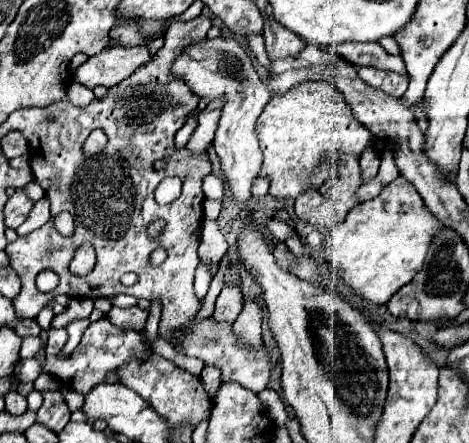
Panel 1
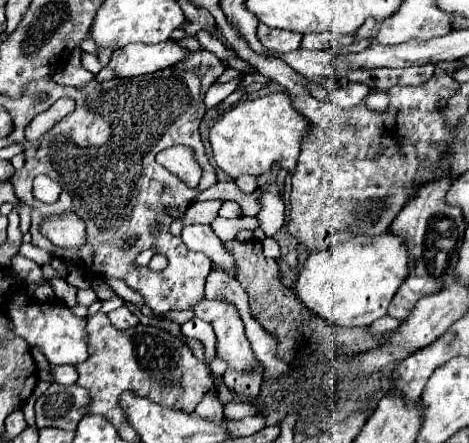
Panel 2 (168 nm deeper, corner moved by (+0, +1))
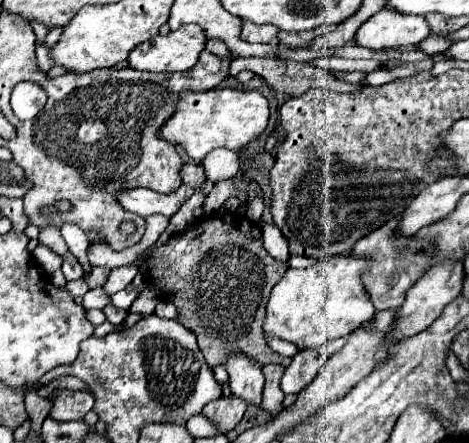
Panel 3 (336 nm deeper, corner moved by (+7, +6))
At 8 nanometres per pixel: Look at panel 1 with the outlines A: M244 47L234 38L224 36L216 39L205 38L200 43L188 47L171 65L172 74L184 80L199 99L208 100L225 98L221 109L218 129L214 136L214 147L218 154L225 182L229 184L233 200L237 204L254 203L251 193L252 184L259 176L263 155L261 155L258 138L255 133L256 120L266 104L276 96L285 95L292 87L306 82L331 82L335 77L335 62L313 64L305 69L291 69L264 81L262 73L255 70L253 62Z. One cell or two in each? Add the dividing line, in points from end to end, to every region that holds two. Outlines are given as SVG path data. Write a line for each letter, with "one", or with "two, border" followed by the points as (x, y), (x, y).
A: one

